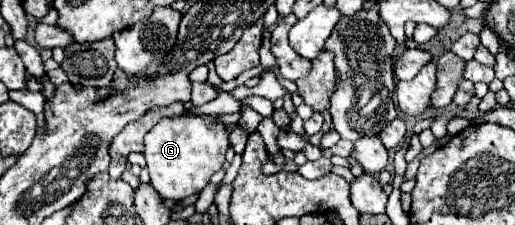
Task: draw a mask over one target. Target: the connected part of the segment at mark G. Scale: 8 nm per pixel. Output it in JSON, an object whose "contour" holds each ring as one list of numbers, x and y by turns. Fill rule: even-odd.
{"contour":[[184,112,180,116,162,118,154,130,144,136,144,156,150,170,150,184,162,198,184,200,190,194,202,192,210,176,224,164,224,154,230,146,228,130,216,116]]}

